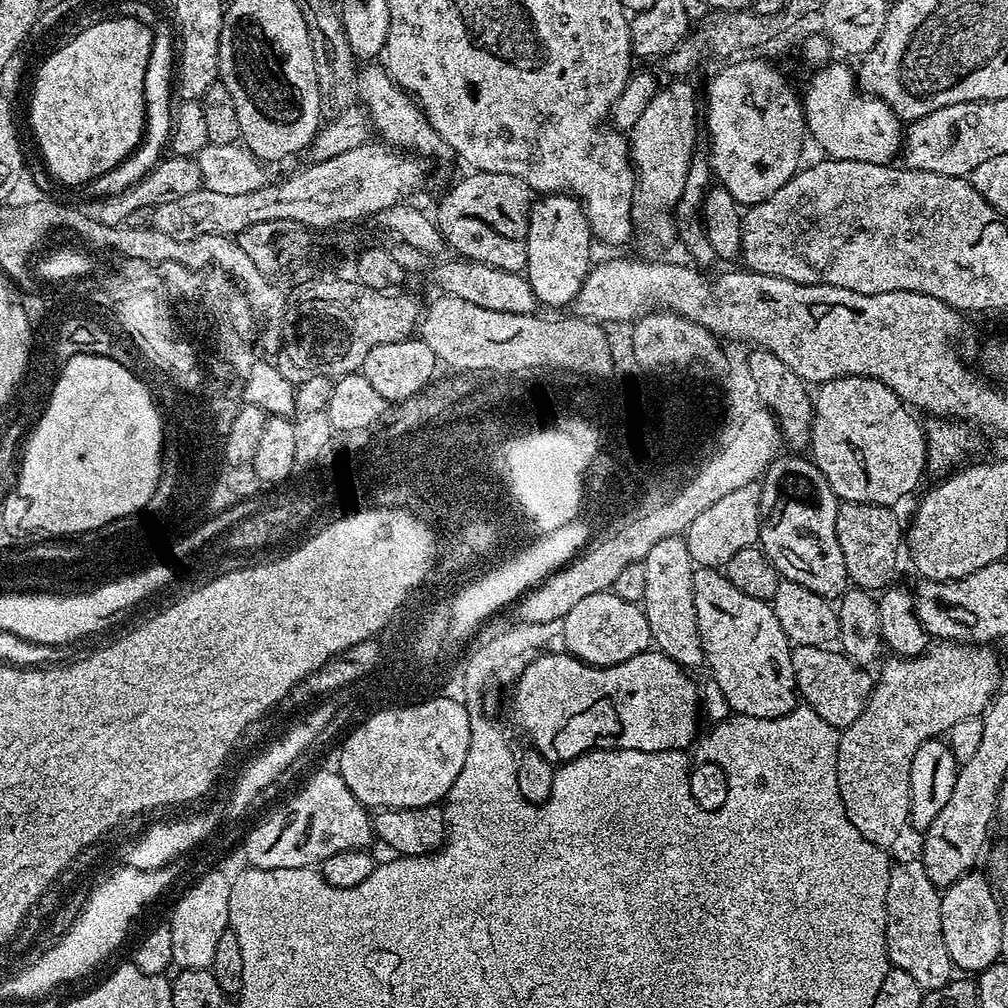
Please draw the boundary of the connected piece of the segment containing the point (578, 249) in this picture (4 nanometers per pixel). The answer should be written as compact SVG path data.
M544 194L533 203L528 210L526 275L528 285L534 290L541 305L549 304L552 308L560 308L563 304L571 305L575 301L594 260L592 244L594 245L592 231L575 196Z

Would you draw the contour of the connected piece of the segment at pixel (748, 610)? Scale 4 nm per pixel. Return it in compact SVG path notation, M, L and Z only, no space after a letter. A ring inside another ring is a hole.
M697 567L692 573L692 602L696 615L696 633L700 636L700 649L704 651L704 664L712 671L712 680L717 690L724 695L725 702L732 707L729 709L738 716L778 718L797 707L793 645L778 624L771 603L742 593L727 580L723 571L702 567Z

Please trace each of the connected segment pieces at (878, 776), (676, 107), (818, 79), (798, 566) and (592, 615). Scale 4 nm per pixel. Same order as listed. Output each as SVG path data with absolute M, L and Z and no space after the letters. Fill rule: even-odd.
M936 642L922 655L887 657L880 674L877 673L868 704L852 725L840 732L838 742L838 790L842 794L842 806L846 806L846 818L854 822L866 842L891 849L904 827L909 827L910 762L914 762L914 750L922 742L943 737L954 722L962 722L967 716L980 716L987 709L1001 687L1000 660L993 648L987 644Z
M688 82L661 87L630 129L630 151L636 169L636 193L632 199L632 222L637 233L660 244L673 243L675 206L686 183L687 170L696 148L696 92Z
M825 63L808 80L804 92L802 88L802 103L804 106L804 126L807 135L821 148L825 157L833 160L857 160L858 162L874 162L875 164L888 164L897 158L902 148L905 129L896 111L877 96L865 94L858 87L857 77L844 64Z
M800 454L777 455L759 481L758 544L783 579L800 583L832 602L843 596L850 584L836 533L838 497L815 463L803 458Z
M609 590L590 594L576 603L574 610L567 612L562 621L564 644L567 655L575 656L584 664L605 668L618 662L626 662L634 654L642 654L653 647L650 626L639 603L618 598Z

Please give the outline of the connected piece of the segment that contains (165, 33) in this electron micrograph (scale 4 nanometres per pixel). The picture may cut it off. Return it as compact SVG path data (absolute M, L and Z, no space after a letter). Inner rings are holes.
M163 20L157 21L153 27L152 46L150 59L146 64L145 81L143 83L143 106L145 131L143 140L136 151L116 168L112 168L106 174L89 181L86 190L94 196L119 195L127 187L143 178L149 170L154 168L161 159L161 150L167 147L171 139L170 122L172 121L172 109L174 107L174 85L176 65L176 44L174 41L173 27Z

